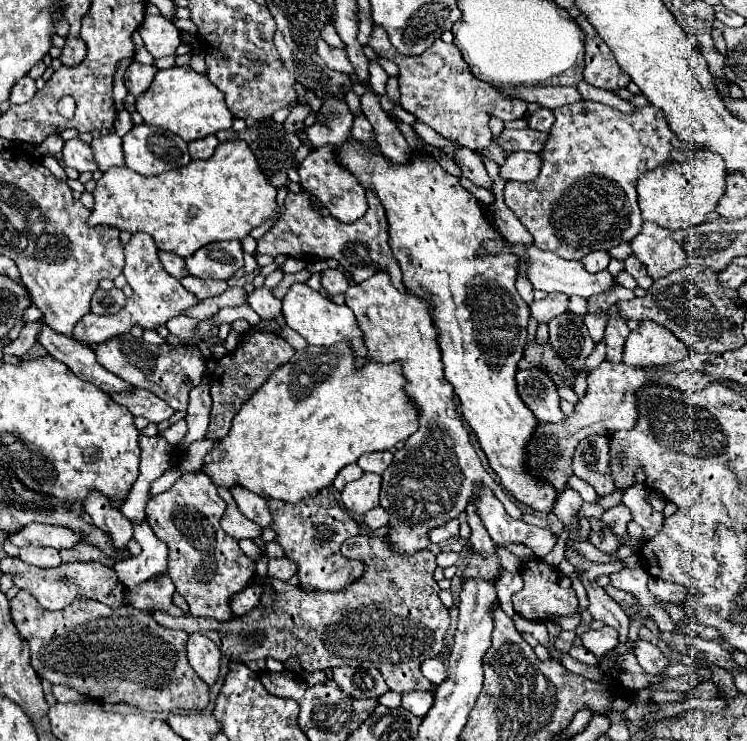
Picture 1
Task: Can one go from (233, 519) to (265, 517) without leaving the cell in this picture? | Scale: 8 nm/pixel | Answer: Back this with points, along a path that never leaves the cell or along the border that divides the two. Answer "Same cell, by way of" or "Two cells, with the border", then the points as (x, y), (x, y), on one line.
Two cells, with the border (229, 489), (238, 509), (250, 521), (253, 521), (261, 528)

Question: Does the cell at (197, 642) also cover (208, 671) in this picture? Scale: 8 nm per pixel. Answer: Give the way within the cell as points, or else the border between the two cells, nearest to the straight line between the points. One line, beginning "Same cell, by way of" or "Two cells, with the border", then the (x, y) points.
Same cell, by way of (202, 669)

